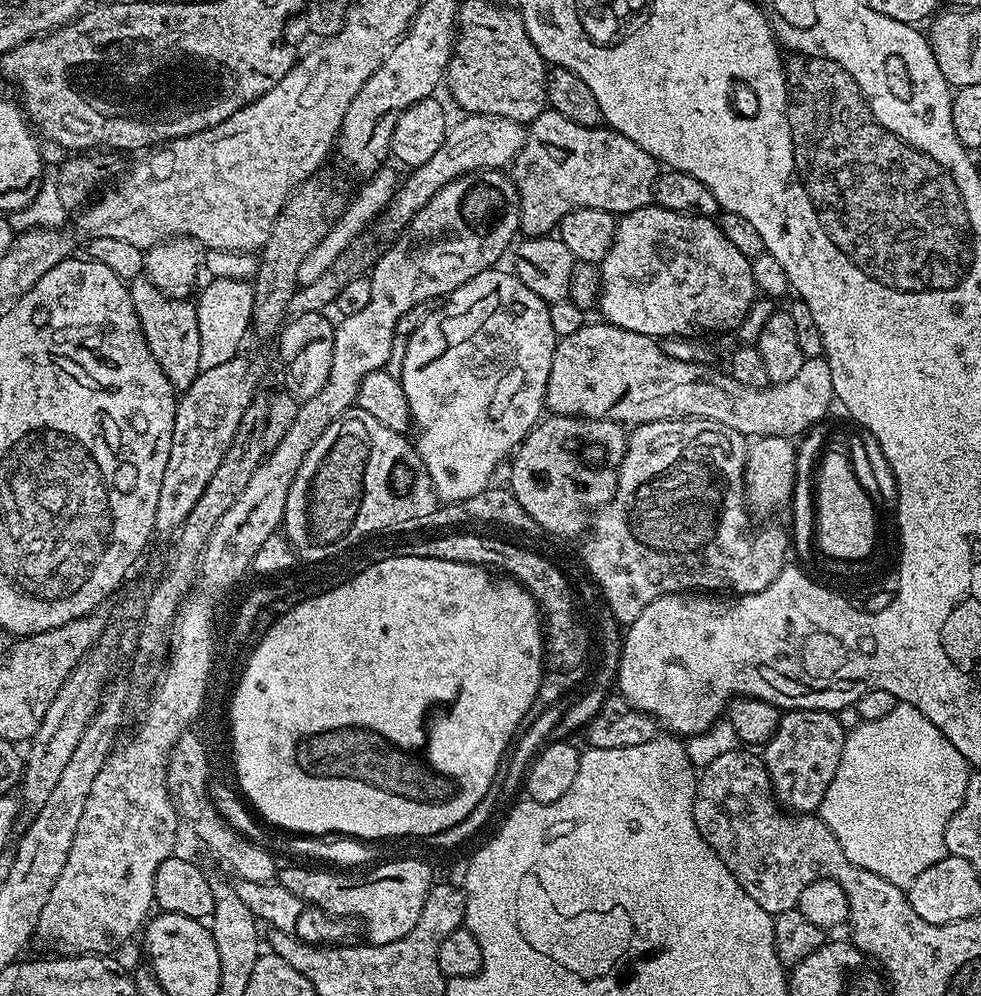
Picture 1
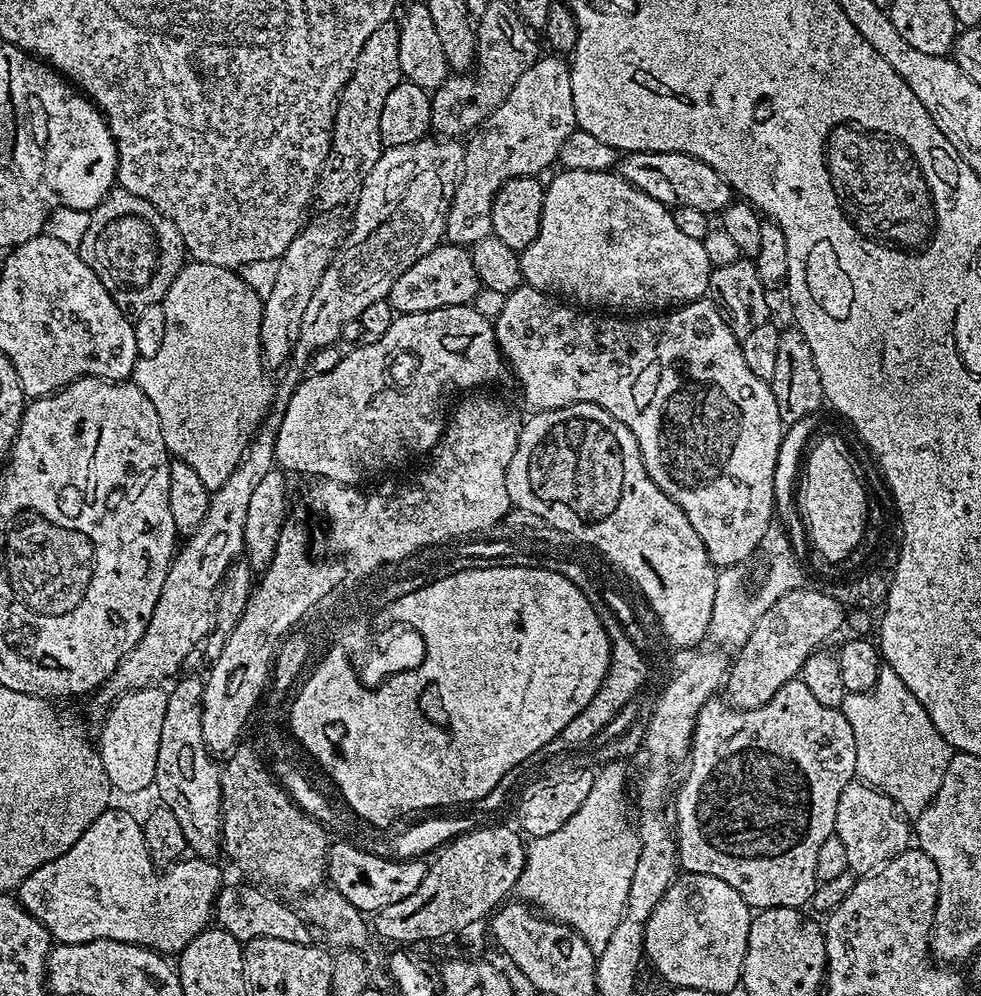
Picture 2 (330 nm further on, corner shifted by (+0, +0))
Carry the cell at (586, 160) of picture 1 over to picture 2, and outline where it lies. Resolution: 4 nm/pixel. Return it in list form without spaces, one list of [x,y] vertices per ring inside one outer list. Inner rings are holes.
[[[630,152],[619,157],[619,175],[629,184],[644,192],[645,197],[657,200],[675,210],[682,206],[694,206],[709,214],[718,214],[734,199],[732,187],[714,166],[706,166],[698,158],[681,152]]]

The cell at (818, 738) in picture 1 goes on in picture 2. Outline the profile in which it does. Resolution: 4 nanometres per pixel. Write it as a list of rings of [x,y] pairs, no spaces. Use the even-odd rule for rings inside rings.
[[[798,678],[787,681],[781,686],[776,694],[765,705],[758,706],[757,709],[746,709],[744,711],[733,710],[723,699],[711,698],[702,706],[700,713],[697,714],[696,728],[693,730],[691,751],[686,757],[686,765],[688,764],[688,773],[684,776],[684,781],[674,792],[674,800],[676,796],[676,822],[674,820],[674,833],[676,837],[676,851],[679,853],[679,867],[684,872],[693,872],[694,874],[710,874],[714,878],[722,878],[722,882],[726,882],[729,886],[734,886],[734,890],[738,890],[738,894],[742,894],[742,898],[748,903],[749,908],[753,910],[763,910],[766,908],[798,908],[803,909],[805,905],[811,901],[814,890],[818,883],[816,879],[816,867],[818,866],[818,850],[822,847],[822,842],[826,842],[826,838],[833,836],[836,830],[836,815],[838,814],[838,798],[842,798],[842,790],[846,785],[853,783],[856,776],[856,747],[854,746],[854,730],[850,730],[850,722],[846,722],[844,713],[839,708],[831,708],[830,706],[822,706],[822,702],[818,702],[818,698],[814,698],[814,694],[810,694],[810,689]]]

